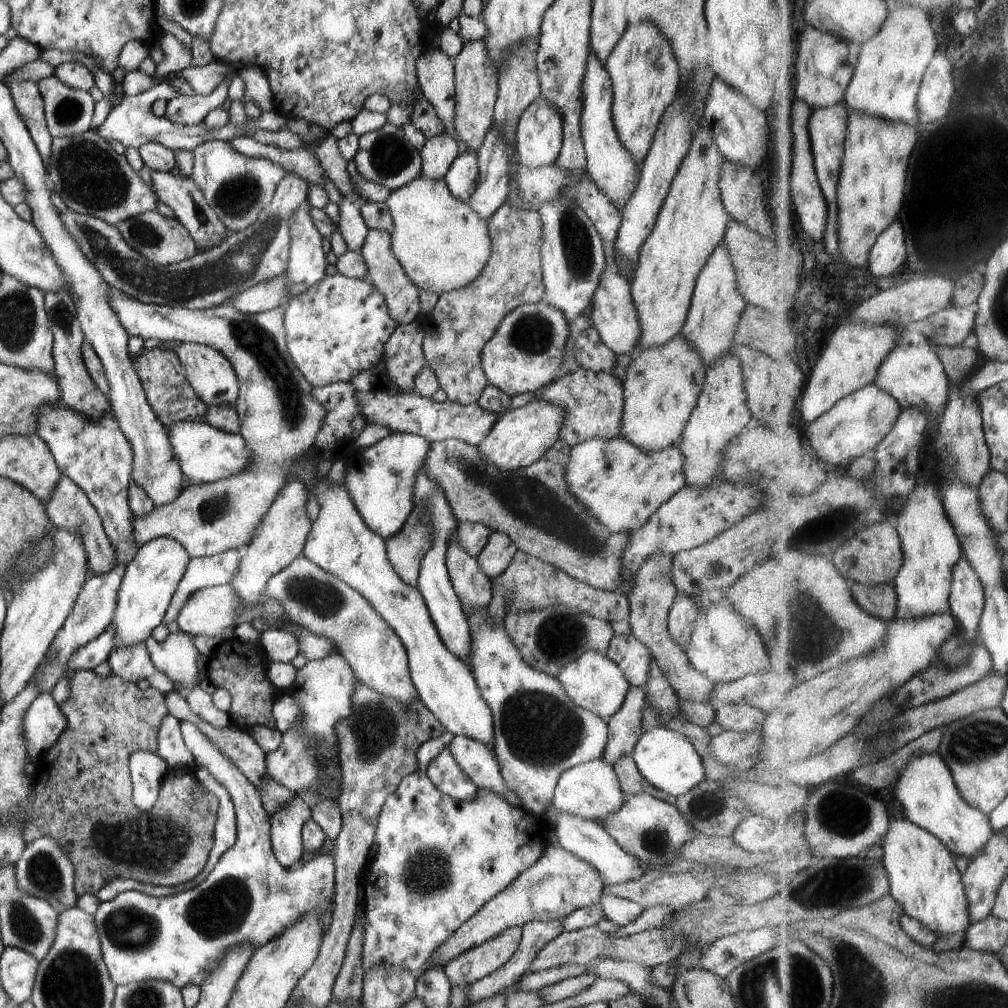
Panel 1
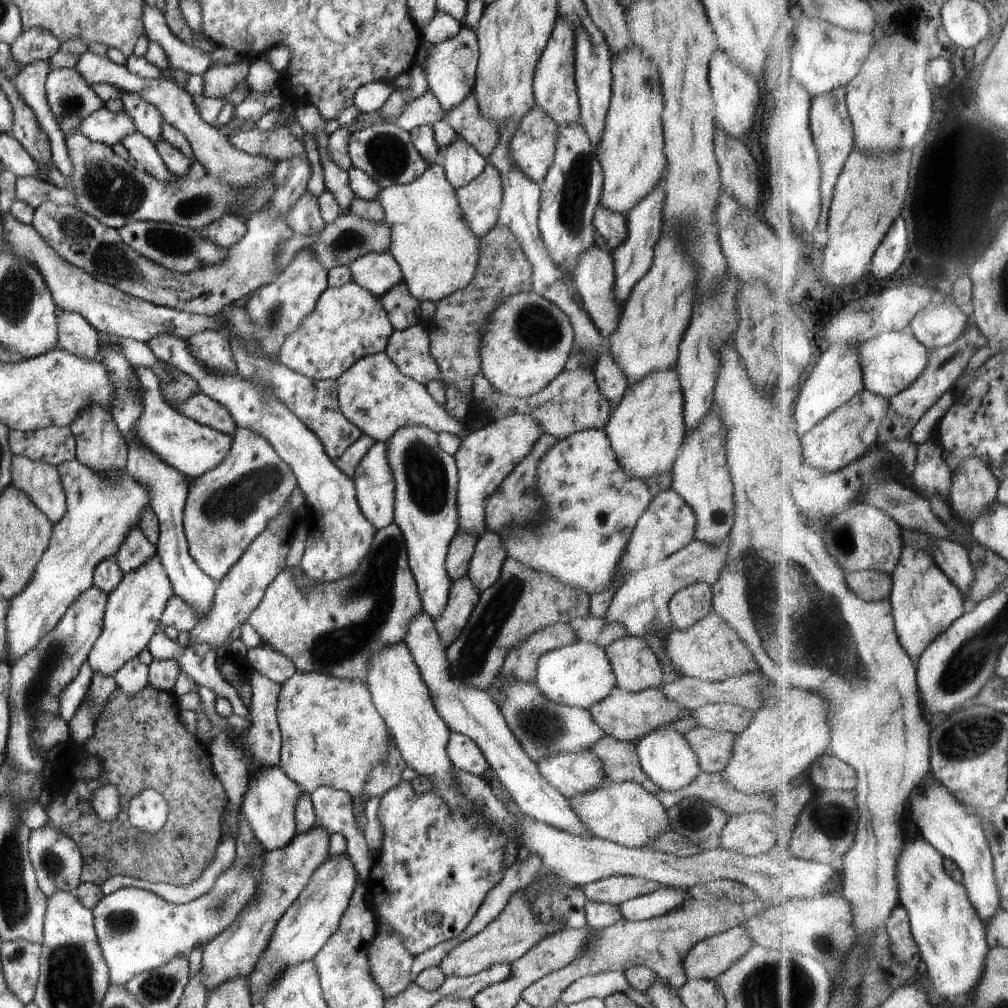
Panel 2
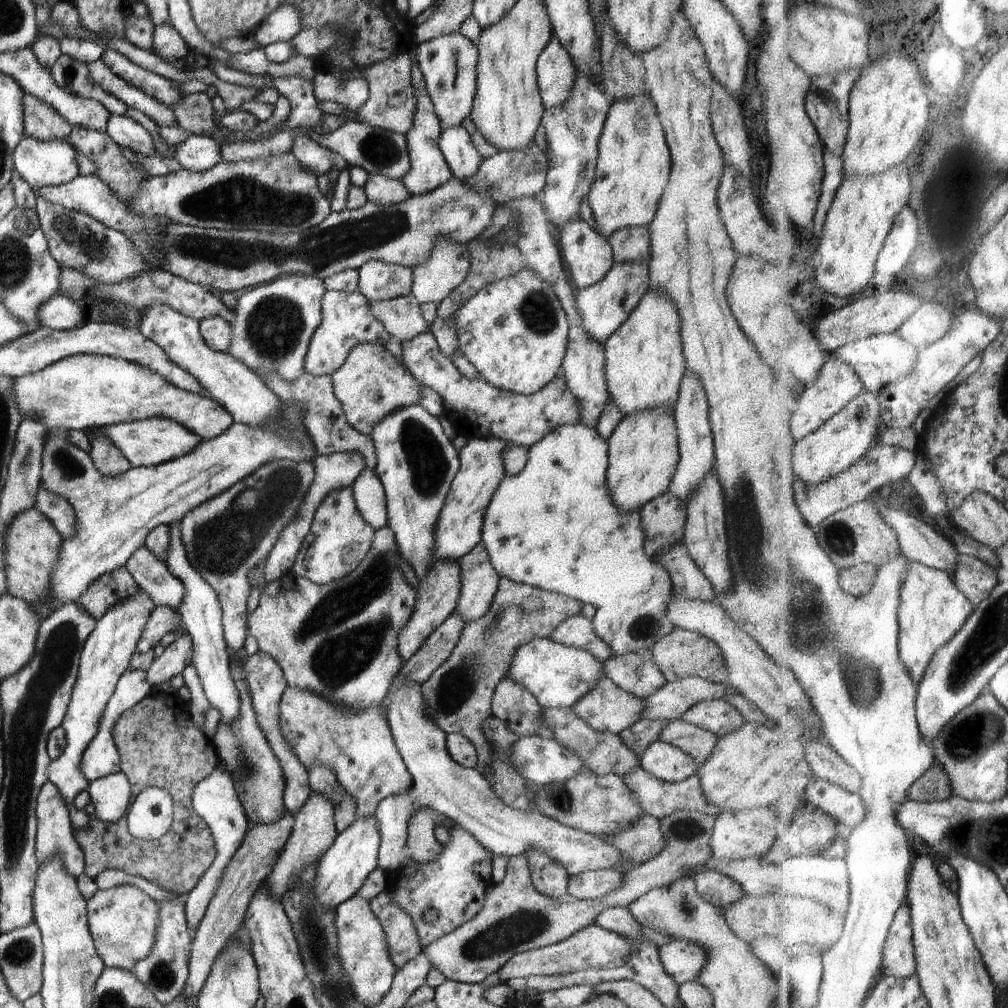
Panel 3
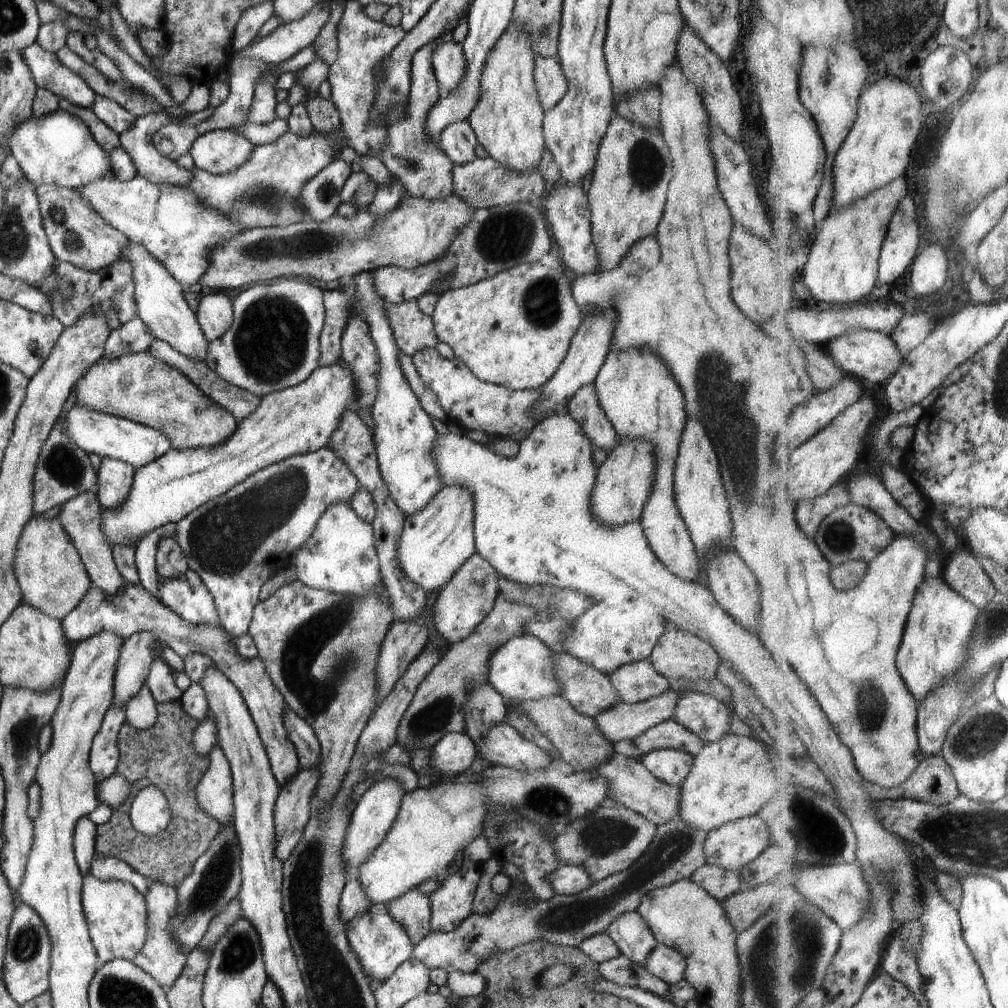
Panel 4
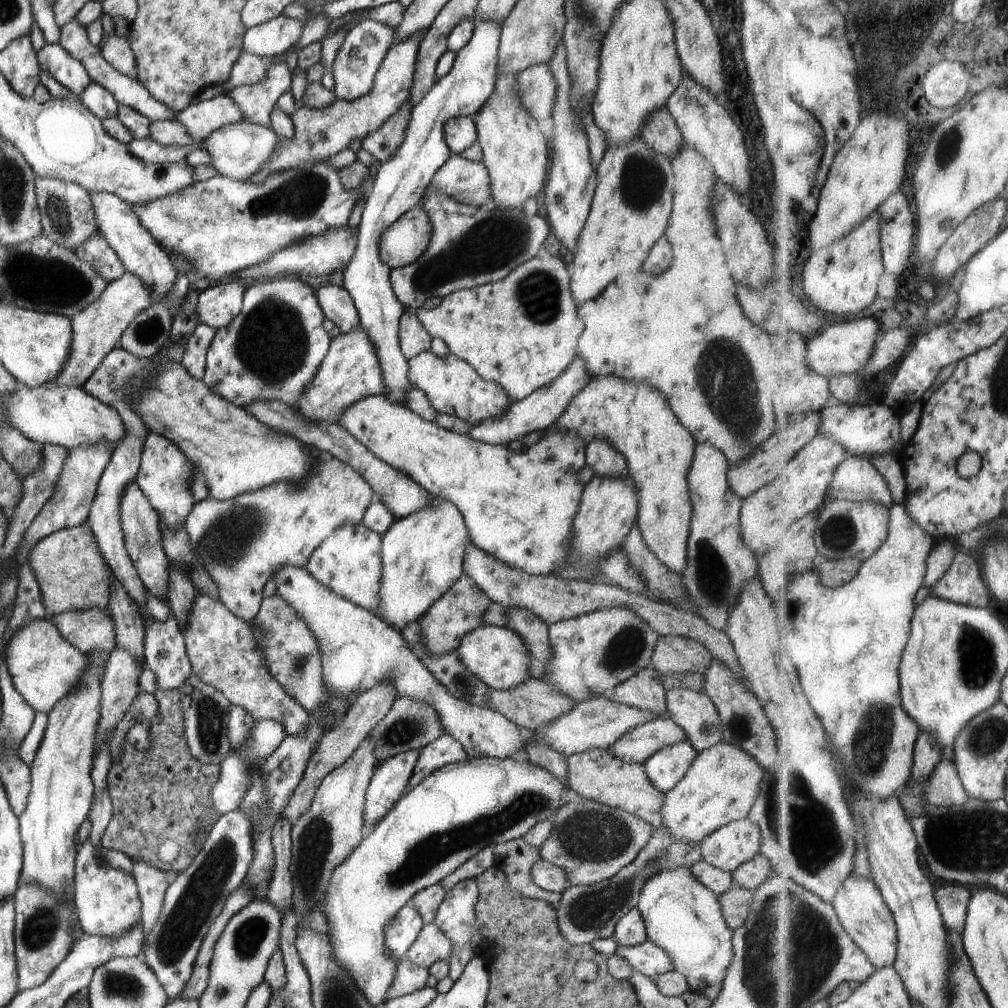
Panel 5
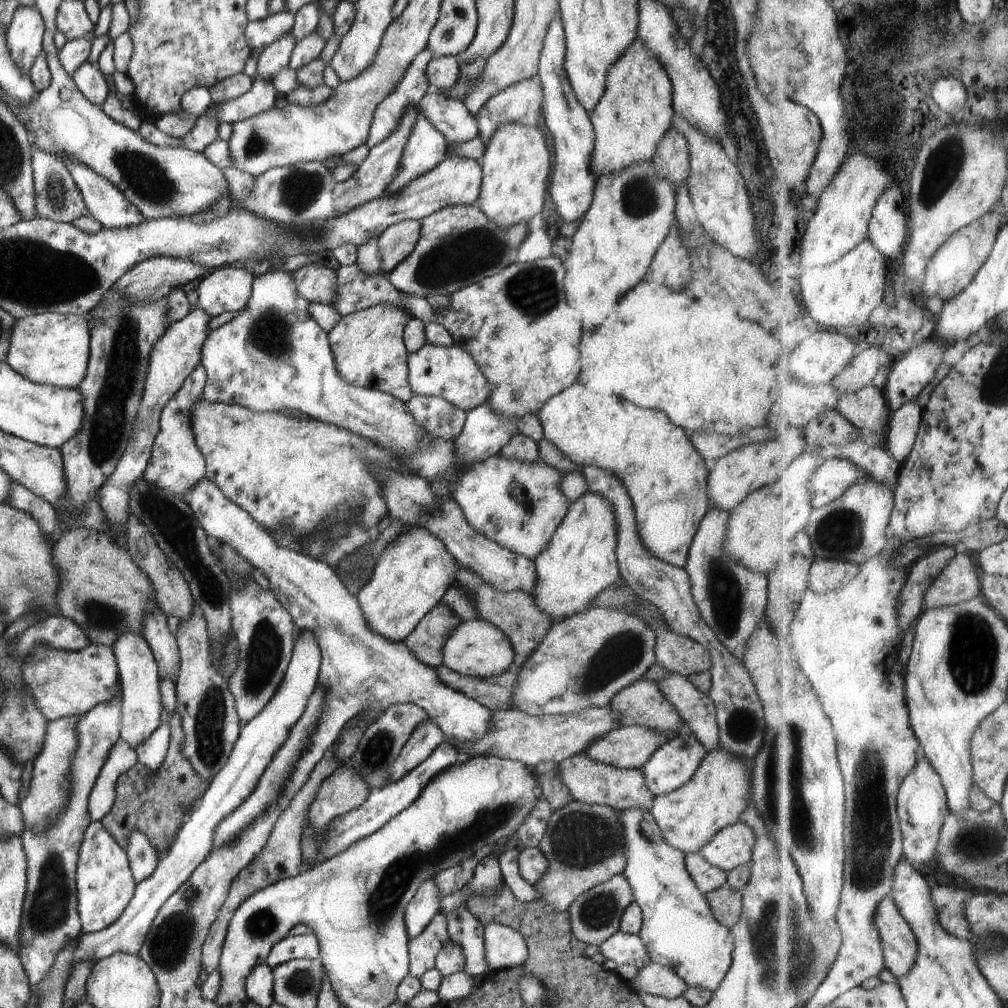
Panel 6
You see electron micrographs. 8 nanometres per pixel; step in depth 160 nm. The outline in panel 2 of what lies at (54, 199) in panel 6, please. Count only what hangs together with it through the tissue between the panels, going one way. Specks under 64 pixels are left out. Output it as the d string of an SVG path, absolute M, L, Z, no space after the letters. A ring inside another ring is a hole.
M291 158L282 161L274 166L272 184L275 191L271 199L264 206L247 218L246 233L238 242L229 247L223 261L213 265L206 265L186 274L170 272L167 268L156 264L153 260L148 260L145 256L138 254L130 248L118 234L117 229L107 227L98 222L94 217L82 212L74 205L59 205L52 201L46 201L36 207L33 212L31 225L34 230L45 240L49 247L52 247L58 256L67 260L70 264L85 270L96 280L109 284L123 293L148 301L163 307L170 307L177 311L184 311L195 315L218 315L223 309L231 307L236 300L246 298L262 287L269 285L280 273L276 265L276 254L280 246L292 235L296 234L288 226L285 213L294 208L297 200L307 192L306 184L310 178L310 168L308 159Z

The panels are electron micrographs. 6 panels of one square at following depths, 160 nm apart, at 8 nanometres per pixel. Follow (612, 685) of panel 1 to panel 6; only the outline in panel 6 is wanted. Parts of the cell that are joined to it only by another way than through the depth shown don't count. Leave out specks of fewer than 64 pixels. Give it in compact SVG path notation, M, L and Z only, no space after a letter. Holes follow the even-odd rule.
M482 619L460 623L443 648L443 665L463 677L499 677L506 671L513 670L514 657L511 640L499 628Z

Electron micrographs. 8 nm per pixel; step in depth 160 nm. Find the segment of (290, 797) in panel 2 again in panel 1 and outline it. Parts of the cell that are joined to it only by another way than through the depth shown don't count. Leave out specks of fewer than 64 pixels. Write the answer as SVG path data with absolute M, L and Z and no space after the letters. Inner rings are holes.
M298 794L270 815L271 847L274 856L284 868L289 869L300 862L304 852L303 826L310 819L311 808Z

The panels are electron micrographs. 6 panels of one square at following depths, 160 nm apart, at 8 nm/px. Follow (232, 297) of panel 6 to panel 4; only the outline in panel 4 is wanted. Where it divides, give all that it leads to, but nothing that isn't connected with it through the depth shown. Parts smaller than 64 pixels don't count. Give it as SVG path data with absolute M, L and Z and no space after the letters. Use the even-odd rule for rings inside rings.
M215 291L204 296L195 314L207 342L220 338L232 326L234 308L228 294Z

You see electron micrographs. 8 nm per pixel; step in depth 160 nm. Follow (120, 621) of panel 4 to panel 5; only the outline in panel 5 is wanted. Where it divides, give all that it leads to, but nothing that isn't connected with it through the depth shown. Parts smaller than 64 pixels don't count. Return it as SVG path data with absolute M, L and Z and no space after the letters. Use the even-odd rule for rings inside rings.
M89 608L50 616L57 631L80 652L109 653L116 645L113 618L105 610Z

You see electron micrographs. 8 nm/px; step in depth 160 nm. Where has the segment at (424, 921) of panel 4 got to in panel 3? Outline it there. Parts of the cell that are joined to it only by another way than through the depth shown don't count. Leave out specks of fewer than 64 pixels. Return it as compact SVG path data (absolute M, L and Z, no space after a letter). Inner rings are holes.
M384 889L369 902L375 917L381 922L387 938L387 953L397 973L421 950L421 944L410 915L393 904L391 890Z

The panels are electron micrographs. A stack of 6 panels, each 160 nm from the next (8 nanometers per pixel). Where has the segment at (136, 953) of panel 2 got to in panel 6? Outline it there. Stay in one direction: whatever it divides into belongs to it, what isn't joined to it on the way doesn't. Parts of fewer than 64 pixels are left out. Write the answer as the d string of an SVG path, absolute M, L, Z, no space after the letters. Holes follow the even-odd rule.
M92 821L84 831L75 870L77 909L82 933L95 933L122 916L135 891L127 852L110 836L101 821Z

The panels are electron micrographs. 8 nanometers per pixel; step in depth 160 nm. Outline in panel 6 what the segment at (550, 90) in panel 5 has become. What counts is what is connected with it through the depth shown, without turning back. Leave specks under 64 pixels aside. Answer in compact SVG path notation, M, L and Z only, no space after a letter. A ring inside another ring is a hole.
M538 76L505 88L491 96L475 118L480 138L486 146L492 133L504 123L538 127L542 105L543 88Z

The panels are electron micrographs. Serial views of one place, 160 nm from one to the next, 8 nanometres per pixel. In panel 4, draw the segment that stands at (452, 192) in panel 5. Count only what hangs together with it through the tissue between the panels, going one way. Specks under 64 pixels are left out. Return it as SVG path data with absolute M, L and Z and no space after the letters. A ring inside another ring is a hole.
M488 156L465 165L453 165L454 192L473 209L483 209L514 203L537 203L543 200L544 179L538 169L517 173Z

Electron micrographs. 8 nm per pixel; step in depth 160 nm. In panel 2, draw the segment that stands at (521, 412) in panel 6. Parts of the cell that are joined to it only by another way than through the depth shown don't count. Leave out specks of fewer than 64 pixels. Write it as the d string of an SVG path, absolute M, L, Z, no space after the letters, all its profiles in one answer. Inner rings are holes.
M533 290L505 298L481 328L481 373L496 391L527 397L546 388L571 355L575 334L569 316Z

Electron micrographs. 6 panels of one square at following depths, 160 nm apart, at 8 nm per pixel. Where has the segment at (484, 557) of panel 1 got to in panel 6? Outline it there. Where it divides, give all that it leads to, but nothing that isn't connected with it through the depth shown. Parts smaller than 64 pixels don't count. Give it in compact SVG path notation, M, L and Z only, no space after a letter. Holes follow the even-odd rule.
M438 603L405 638L405 647L427 667L443 665L443 648L454 629L462 623L444 603Z

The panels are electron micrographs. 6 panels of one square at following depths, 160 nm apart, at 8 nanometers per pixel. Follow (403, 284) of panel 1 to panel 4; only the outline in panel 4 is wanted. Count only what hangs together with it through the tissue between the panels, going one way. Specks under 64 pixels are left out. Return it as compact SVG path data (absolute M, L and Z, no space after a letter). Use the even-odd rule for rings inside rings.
M417 301L386 302L386 312L397 347L409 357L439 343L433 320L418 309Z

